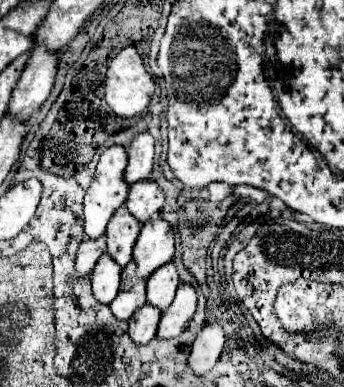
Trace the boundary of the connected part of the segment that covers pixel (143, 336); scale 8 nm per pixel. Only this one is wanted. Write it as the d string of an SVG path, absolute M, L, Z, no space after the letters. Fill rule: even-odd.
M145 303L143 307L139 307L133 317L129 319L129 335L137 345L147 343L147 337L155 337L157 333L157 325L161 319L161 311L157 311L155 305Z

